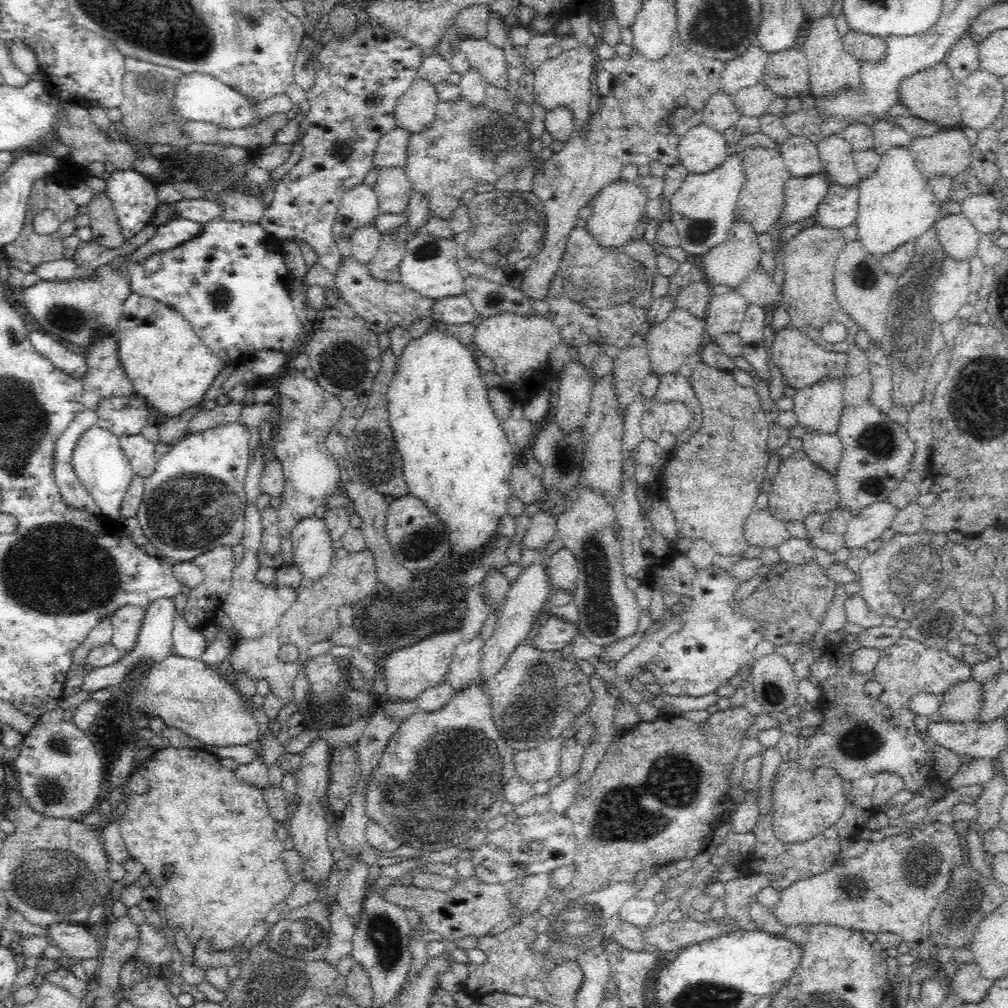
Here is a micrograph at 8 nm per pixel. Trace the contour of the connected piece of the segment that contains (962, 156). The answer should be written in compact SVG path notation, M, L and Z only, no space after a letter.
M957 126L944 128L934 136L913 137L909 148L912 154L916 154L920 173L931 180L937 175L953 178L967 170L974 146L966 133Z

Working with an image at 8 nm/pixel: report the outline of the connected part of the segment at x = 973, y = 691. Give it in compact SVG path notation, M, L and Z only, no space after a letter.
M972 678L952 685L940 695L939 713L949 723L976 721L983 706L983 684Z

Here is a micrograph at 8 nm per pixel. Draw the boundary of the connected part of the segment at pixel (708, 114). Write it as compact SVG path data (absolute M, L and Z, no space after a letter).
M722 90L715 92L707 100L703 112L703 124L713 126L715 130L724 132L726 128L733 127L742 114L733 101L734 94Z

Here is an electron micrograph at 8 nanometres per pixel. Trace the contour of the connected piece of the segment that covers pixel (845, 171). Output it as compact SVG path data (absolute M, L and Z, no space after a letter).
M830 134L816 145L823 170L828 173L831 184L852 187L862 180L853 158L855 151L845 138L839 134Z

